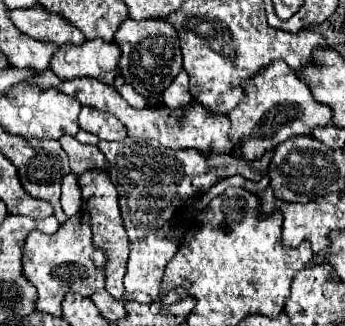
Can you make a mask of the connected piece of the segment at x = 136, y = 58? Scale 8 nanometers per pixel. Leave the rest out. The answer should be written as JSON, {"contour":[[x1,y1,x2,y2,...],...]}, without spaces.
{"contour":[[126,19,114,35,114,41,122,49,120,71,124,79,132,83,134,89,144,97,148,97,150,93,162,93,170,85,170,81,174,81,174,77,182,71,182,51,178,33,174,25,164,19]]}

